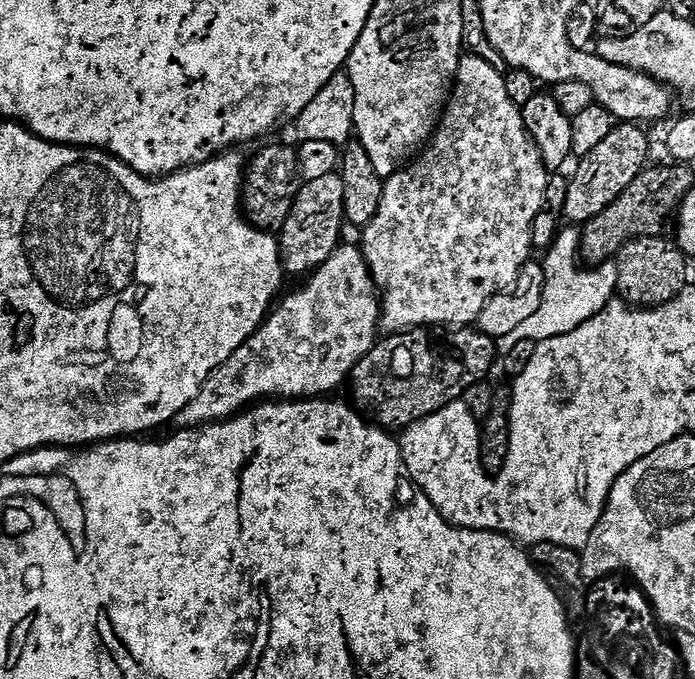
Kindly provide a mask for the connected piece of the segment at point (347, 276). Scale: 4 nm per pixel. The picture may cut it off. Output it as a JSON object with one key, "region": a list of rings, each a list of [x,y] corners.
{"region":[[[337,250],[333,252],[331,258],[327,260],[325,264],[321,264],[319,268],[315,269],[311,279],[312,278],[313,280],[310,281],[305,288],[300,288],[293,294],[292,300],[286,301],[280,309],[277,307],[275,311],[265,319],[264,323],[257,328],[256,333],[253,334],[250,339],[221,366],[221,368],[214,370],[214,374],[210,374],[210,378],[202,386],[202,390],[176,415],[175,423],[179,425],[181,429],[196,430],[205,424],[223,422],[237,415],[241,410],[263,401],[265,398],[320,398],[325,394],[335,393],[332,391],[334,391],[343,380],[345,383],[345,380],[351,377],[353,370],[356,369],[357,362],[377,343],[378,335],[376,336],[376,328],[378,332],[382,324],[382,306],[378,301],[376,288],[373,281],[370,279],[370,273],[365,265],[364,257],[359,251],[343,252],[343,250]]]}

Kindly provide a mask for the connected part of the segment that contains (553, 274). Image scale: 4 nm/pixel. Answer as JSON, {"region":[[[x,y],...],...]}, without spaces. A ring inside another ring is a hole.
{"region":[[[566,228],[558,238],[555,237],[553,244],[549,250],[545,253],[542,262],[546,266],[546,280],[550,288],[546,290],[552,290],[552,296],[556,294],[558,296],[558,302],[560,302],[560,312],[572,316],[573,328],[577,328],[578,325],[584,324],[588,320],[592,320],[602,309],[609,307],[609,304],[613,301],[615,294],[617,293],[618,274],[620,273],[619,265],[602,264],[593,268],[594,270],[580,270],[576,266],[576,260],[578,261],[578,251],[580,246],[579,231],[574,228]],[[574,302],[582,302],[584,306],[574,306]]]}

